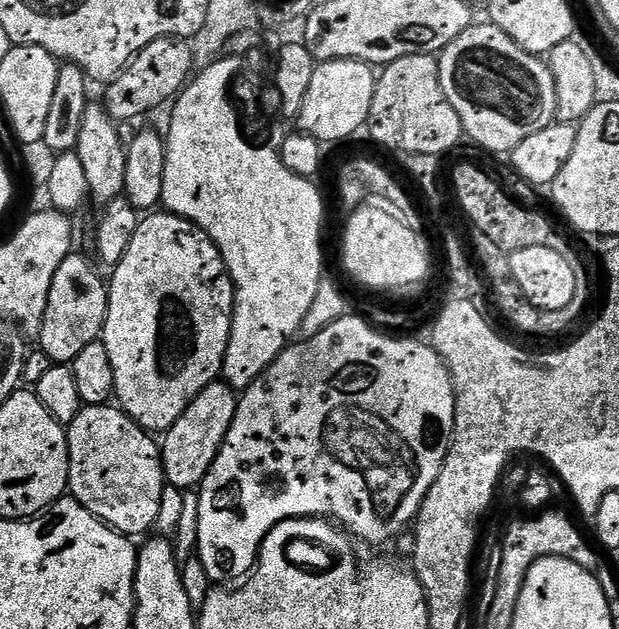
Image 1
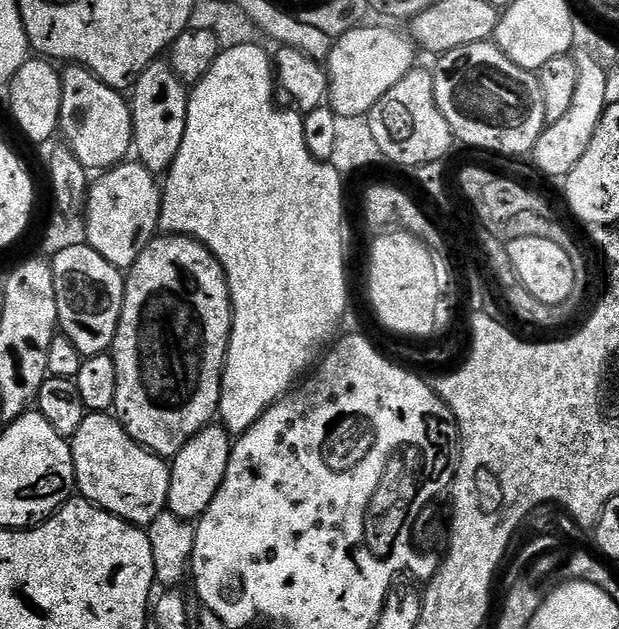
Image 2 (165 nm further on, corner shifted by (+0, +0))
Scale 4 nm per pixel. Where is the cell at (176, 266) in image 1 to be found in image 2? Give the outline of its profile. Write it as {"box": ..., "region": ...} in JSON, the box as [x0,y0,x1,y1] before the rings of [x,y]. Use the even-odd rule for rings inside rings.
{"box":[110,234,232,458],"region":[[[160,234],[151,240],[138,254],[138,258],[127,269],[124,281],[124,305],[118,322],[116,337],[110,349],[114,358],[114,366],[118,366],[118,394],[114,415],[120,425],[133,436],[148,451],[156,456],[171,458],[180,453],[182,446],[190,442],[200,433],[201,428],[208,427],[217,419],[220,411],[220,387],[224,365],[228,359],[228,339],[232,336],[232,296],[228,292],[228,279],[224,276],[222,266],[214,258],[214,254],[205,244],[199,244],[191,236],[173,236]]]}

